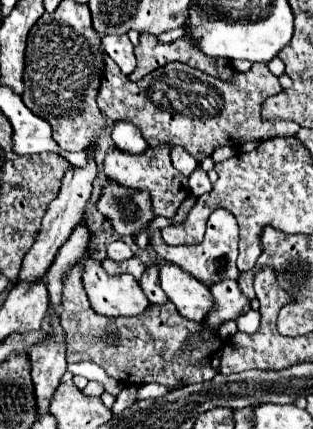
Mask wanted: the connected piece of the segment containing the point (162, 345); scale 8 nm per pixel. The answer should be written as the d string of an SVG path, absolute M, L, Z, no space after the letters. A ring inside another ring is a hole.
M76 265L64 283L64 299L62 299L62 313L60 323L64 333L68 335L68 363L92 361L106 369L106 373L124 385L142 385L142 383L162 383L168 387L178 385L180 381L186 383L200 383L212 379L220 367L222 357L222 339L202 335L204 343L200 347L190 349L186 347L186 337L202 329L200 323L194 323L178 313L172 301L164 305L148 305L140 315L126 317L126 319L112 319L98 315L92 311L88 297L82 287L82 265ZM104 331L114 331L120 335L118 345L104 345L98 337Z

